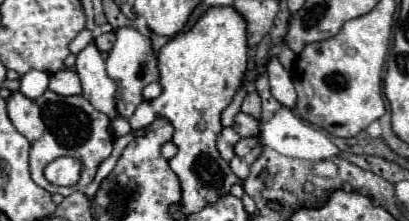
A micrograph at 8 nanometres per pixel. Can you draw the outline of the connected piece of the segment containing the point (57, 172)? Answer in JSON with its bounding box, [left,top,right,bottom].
[45,158,83,186]

